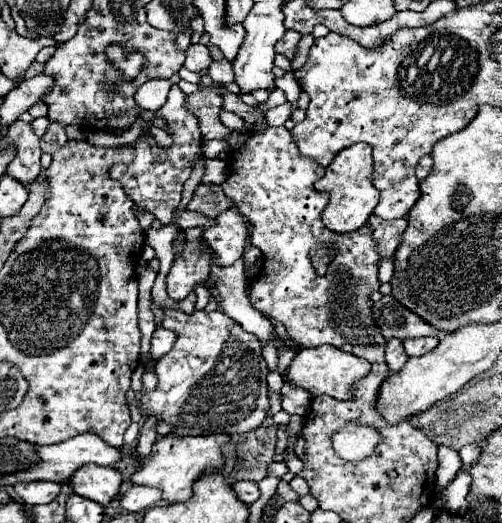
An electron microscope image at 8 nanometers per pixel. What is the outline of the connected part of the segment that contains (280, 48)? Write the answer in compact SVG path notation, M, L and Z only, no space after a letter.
M287 30L285 36L283 36L283 38L277 42L277 46L275 46L277 54L283 54L283 56L287 56L287 58L291 60L291 58L295 56L295 52L297 52L299 40L301 40L301 34L297 34L297 32L293 32L293 30Z

